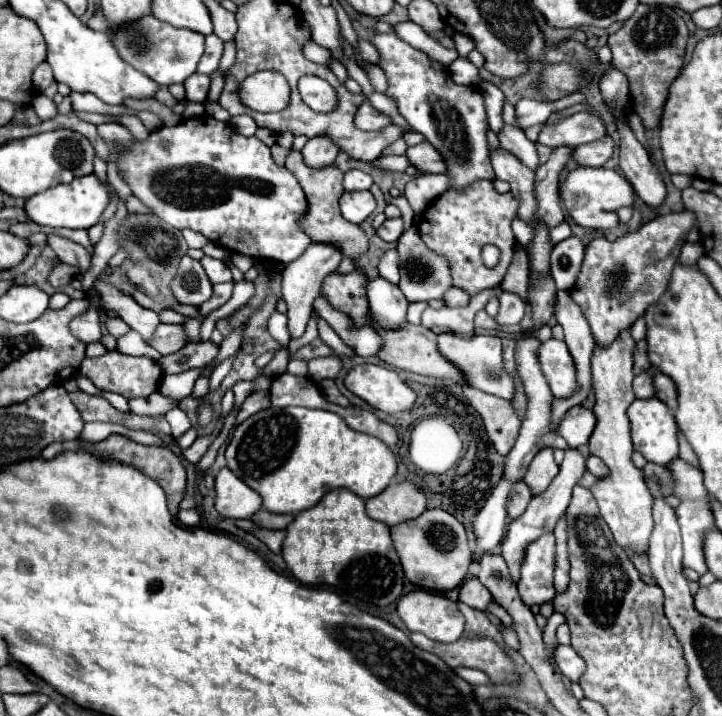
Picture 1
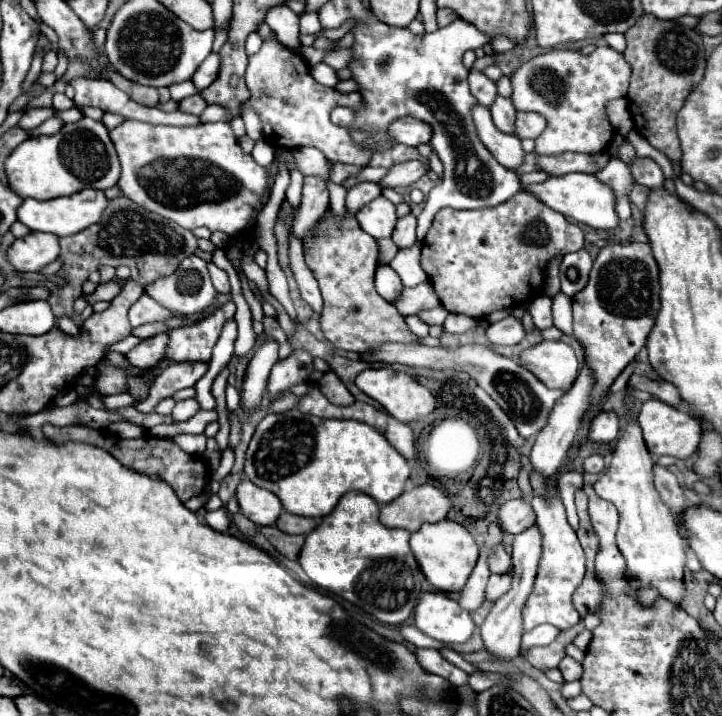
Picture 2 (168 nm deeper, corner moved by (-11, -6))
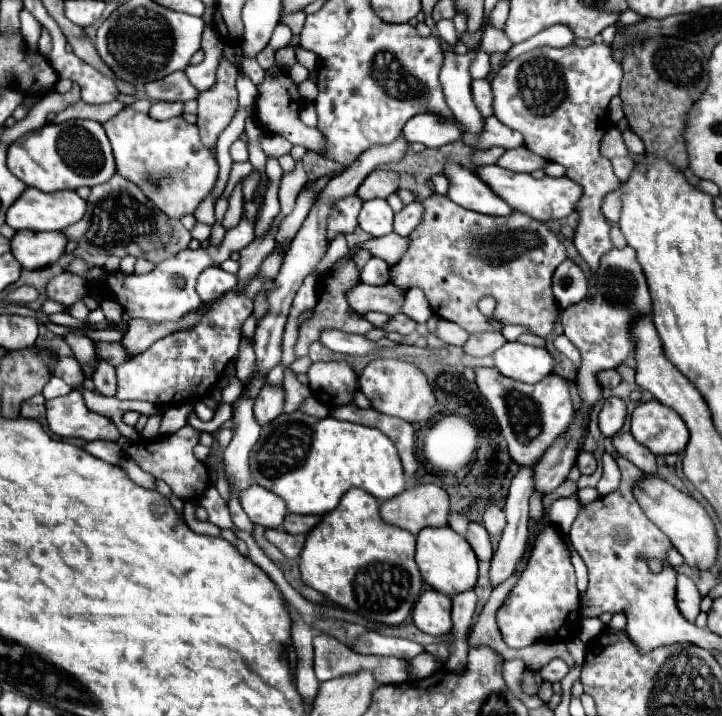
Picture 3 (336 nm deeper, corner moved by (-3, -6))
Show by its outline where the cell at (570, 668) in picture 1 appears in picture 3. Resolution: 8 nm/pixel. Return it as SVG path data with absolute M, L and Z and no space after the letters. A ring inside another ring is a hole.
M553 659L553 661L549 661L539 673L541 673L541 677L543 677L545 681L557 683L557 681L561 681L561 679L569 673L569 665L567 665L563 659Z

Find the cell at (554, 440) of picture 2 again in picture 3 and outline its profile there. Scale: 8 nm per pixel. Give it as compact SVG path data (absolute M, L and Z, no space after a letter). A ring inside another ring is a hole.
M521 465L517 475L511 479L509 485L509 495L505 501L505 513L507 513L507 529L503 531L501 543L491 559L491 567L489 567L489 581L493 587L501 585L505 579L509 579L519 563L519 559L525 553L525 539L527 539L527 519L529 519L529 499L535 491L535 465Z

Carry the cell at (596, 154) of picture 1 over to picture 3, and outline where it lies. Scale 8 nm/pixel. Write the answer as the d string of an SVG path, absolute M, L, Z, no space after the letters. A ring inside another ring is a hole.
M519 147L519 149L509 149L499 161L499 167L505 167L509 171L515 173L533 173L537 169L545 169L547 161L535 153L531 153L527 147Z

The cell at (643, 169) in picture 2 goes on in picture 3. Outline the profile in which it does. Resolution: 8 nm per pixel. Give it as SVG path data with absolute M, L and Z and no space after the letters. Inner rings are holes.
M617 157L611 161L613 163L613 169L615 169L615 175L619 177L619 181L627 181L627 177L633 173L635 169L635 163L629 159L629 157Z

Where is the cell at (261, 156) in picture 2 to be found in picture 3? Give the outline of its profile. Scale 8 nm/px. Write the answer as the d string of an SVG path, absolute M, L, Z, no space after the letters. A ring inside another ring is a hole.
M241 219L239 225L231 231L227 231L223 243L215 249L183 249L179 251L175 257L155 265L153 271L145 273L145 275L125 275L125 273L107 273L105 281L99 283L99 291L107 297L117 299L123 309L129 313L129 317L139 317L139 319L147 319L147 321L177 321L179 317L183 317L187 311L197 309L201 305L201 299L195 291L195 283L197 277L201 275L203 269L211 267L211 263L223 263L227 259L227 249L235 249L241 251L243 247L247 247L251 241L255 239L255 229L253 229L253 221L249 219Z

